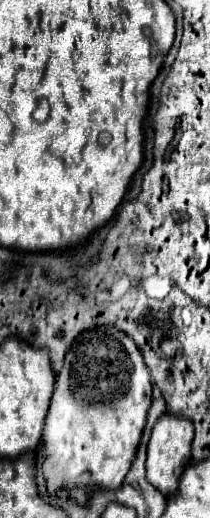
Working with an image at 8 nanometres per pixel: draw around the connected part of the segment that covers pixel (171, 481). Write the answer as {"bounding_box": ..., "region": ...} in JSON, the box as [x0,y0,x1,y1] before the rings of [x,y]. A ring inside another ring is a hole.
{"bounding_box":[146,414,194,496],"region":[[[166,414],[162,416],[150,436],[148,442],[148,460],[146,460],[146,478],[152,486],[156,486],[162,494],[170,496],[174,490],[178,490],[178,482],[182,476],[182,470],[190,464],[190,446],[194,440],[194,426],[188,418]]]}

